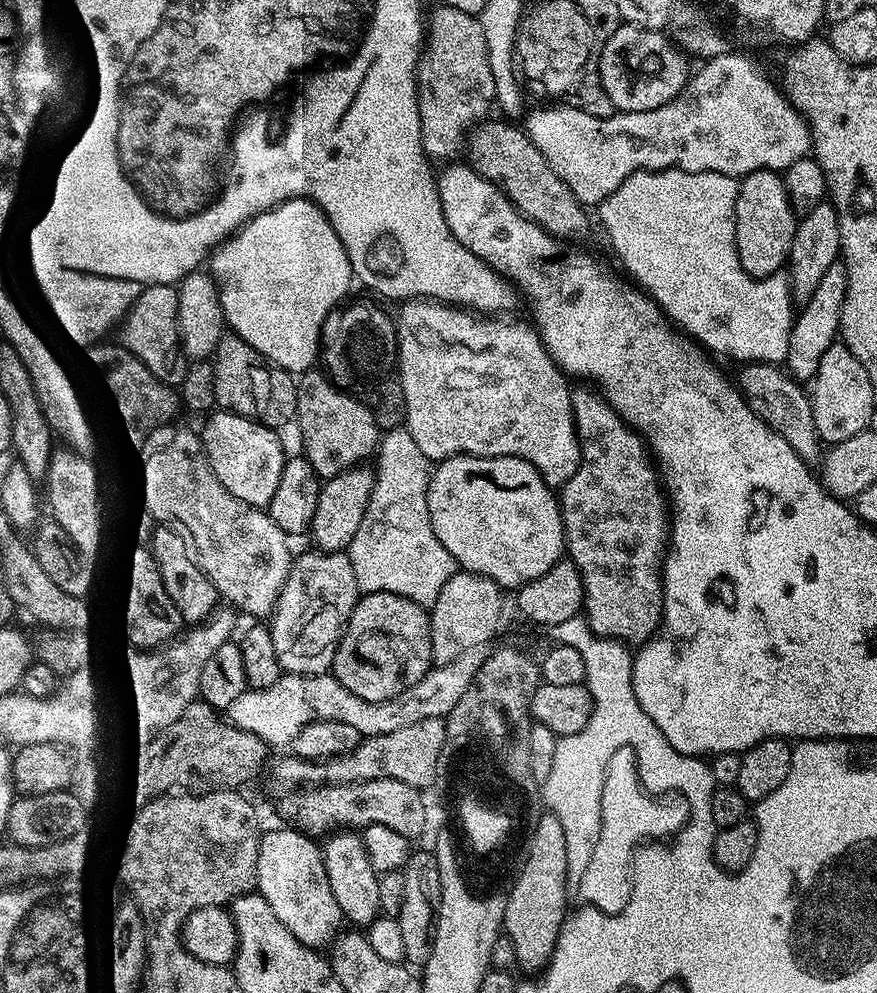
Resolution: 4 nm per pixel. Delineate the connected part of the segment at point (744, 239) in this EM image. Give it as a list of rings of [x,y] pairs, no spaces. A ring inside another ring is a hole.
[[[763,168],[739,181],[736,199],[736,249],[742,270],[757,278],[772,278],[788,262],[788,251],[796,233],[798,217],[792,211],[783,175]]]

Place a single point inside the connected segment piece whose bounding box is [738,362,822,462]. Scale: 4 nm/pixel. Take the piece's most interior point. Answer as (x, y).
(770, 392)

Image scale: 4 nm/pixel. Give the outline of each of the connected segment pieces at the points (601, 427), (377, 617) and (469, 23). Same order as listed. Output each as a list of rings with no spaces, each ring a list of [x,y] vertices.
[[[588,386],[572,388],[572,413],[576,419],[576,437],[580,440],[580,465],[574,472],[574,478],[570,478],[559,489],[558,499],[560,501],[560,513],[564,519],[564,539],[566,541],[567,555],[572,559],[576,568],[582,574],[584,583],[584,607],[583,615],[588,625],[594,630],[596,636],[604,636],[608,640],[622,640],[629,646],[639,646],[645,640],[652,639],[657,635],[660,621],[664,614],[664,577],[662,575],[662,561],[666,549],[670,544],[670,501],[658,479],[658,468],[654,463],[654,457],[644,439],[636,429],[619,416],[619,414],[608,405],[607,399],[599,391]]]
[[[369,591],[363,597],[363,632],[357,642],[351,688],[362,698],[382,702],[410,691],[434,667],[429,609],[405,596]]]
[[[441,7],[439,9],[440,13],[436,16],[436,37],[432,40],[432,49],[427,49],[426,52],[426,68],[428,64],[428,92],[426,88],[426,99],[422,104],[422,115],[424,118],[424,151],[428,153],[429,157],[435,158],[437,161],[448,160],[451,161],[453,158],[451,156],[456,156],[460,151],[465,148],[470,140],[470,133],[477,126],[484,123],[485,120],[489,119],[490,113],[488,112],[492,108],[492,103],[496,100],[496,84],[498,84],[498,77],[494,74],[494,66],[490,62],[490,46],[487,42],[486,30],[484,29],[484,24],[479,18],[479,15],[473,14],[471,12],[463,12],[458,8],[446,8]]]

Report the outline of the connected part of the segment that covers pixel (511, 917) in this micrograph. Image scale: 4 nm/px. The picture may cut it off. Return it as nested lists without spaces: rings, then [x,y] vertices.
[[[544,814],[538,826],[529,861],[513,886],[508,910],[504,913],[504,932],[516,947],[516,960],[528,972],[547,968],[556,949],[556,940],[570,915],[568,908],[568,855],[566,830],[557,816]]]

